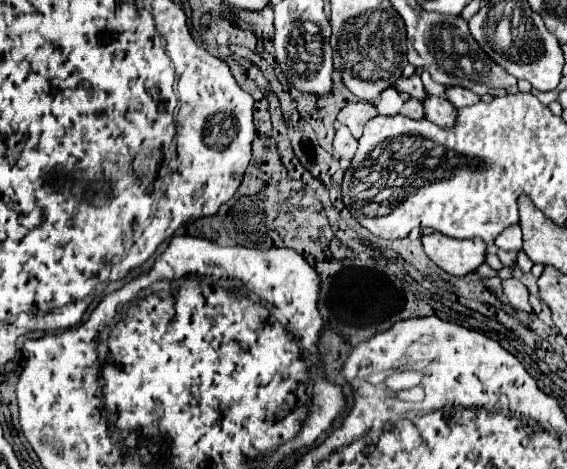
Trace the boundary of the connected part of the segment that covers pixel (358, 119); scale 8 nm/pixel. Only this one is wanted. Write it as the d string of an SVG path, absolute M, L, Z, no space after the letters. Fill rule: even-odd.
M360 101L360 103L348 103L348 105L338 113L334 127L338 129L340 125L346 125L346 127L352 125L352 127L350 127L352 137L360 139L366 121L370 121L370 119L376 117L376 115L378 115L378 111L376 111L376 107L374 107L372 103L364 103L364 101Z

